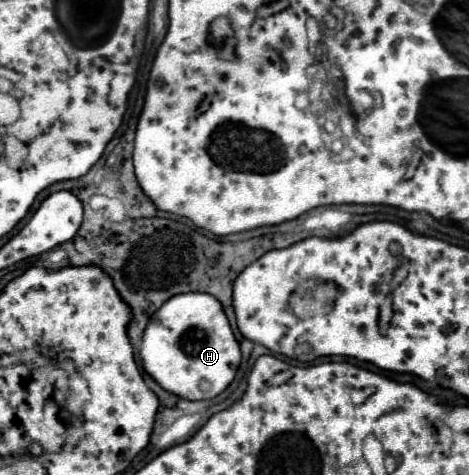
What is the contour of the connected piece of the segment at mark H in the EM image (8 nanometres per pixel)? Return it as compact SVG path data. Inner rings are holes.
M182 293L180 297L168 299L156 311L156 317L152 317L152 321L148 323L148 329L144 331L144 337L142 337L140 359L142 359L144 371L152 375L162 389L182 399L212 399L220 395L236 377L236 371L240 365L240 345L216 297L208 293Z

